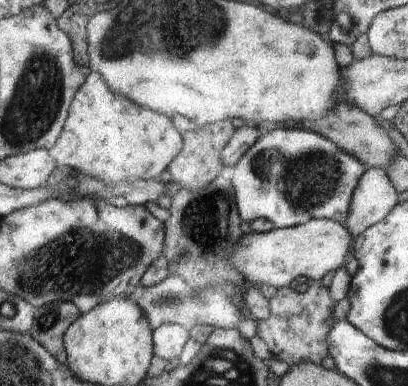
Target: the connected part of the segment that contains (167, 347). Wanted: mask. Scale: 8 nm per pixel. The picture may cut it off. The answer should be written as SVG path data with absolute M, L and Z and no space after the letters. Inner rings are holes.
M164 323L153 329L153 348L158 356L173 362L190 337L189 331L178 323Z

